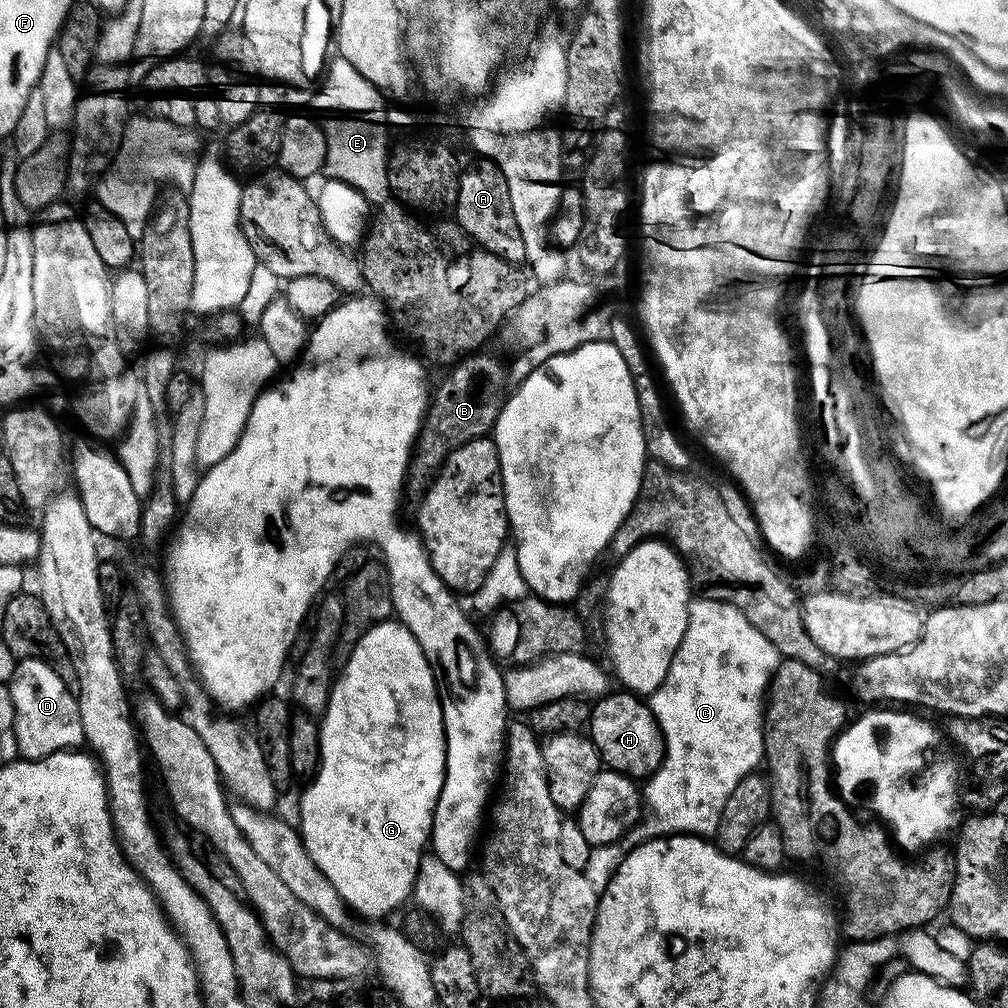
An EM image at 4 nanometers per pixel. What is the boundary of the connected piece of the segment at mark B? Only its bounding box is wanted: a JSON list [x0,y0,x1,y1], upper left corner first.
[402,350,506,501]

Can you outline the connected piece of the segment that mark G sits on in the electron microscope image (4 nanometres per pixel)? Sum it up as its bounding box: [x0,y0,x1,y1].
[298,622,448,918]

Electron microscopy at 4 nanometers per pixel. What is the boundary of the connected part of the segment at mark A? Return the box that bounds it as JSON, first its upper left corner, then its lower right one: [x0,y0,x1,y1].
[454,158,526,266]

